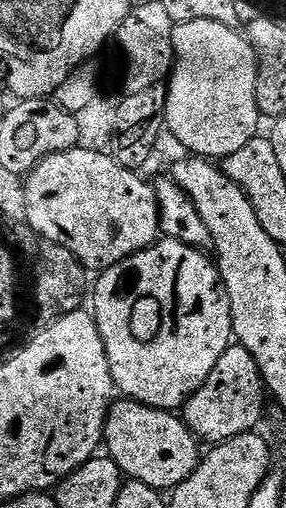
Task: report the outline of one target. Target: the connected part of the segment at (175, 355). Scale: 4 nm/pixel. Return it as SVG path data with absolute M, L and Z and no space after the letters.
M161 237L153 246L148 246L134 256L126 256L126 260L118 260L118 264L99 271L97 278L100 279L97 282L95 280L90 290L90 306L92 302L90 313L96 319L96 327L102 336L102 344L106 348L115 389L119 393L121 390L124 393L121 395L125 399L140 402L144 406L152 406L156 410L169 412L179 411L187 402L188 397L194 392L198 392L198 388L202 388L206 376L210 376L210 372L214 372L214 364L218 364L218 360L222 360L222 352L226 352L234 342L230 300L224 290L224 284L220 280L220 271L217 270L215 261L203 250L195 250L173 238Z

